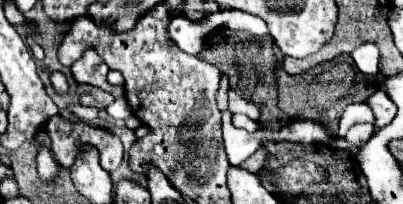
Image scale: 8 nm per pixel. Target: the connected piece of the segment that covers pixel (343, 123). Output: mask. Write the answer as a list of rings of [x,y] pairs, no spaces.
[[[351,103],[343,109],[343,115],[341,115],[341,121],[339,121],[339,131],[337,135],[339,137],[345,137],[347,131],[357,125],[357,123],[375,123],[375,117],[369,109],[367,103]]]

